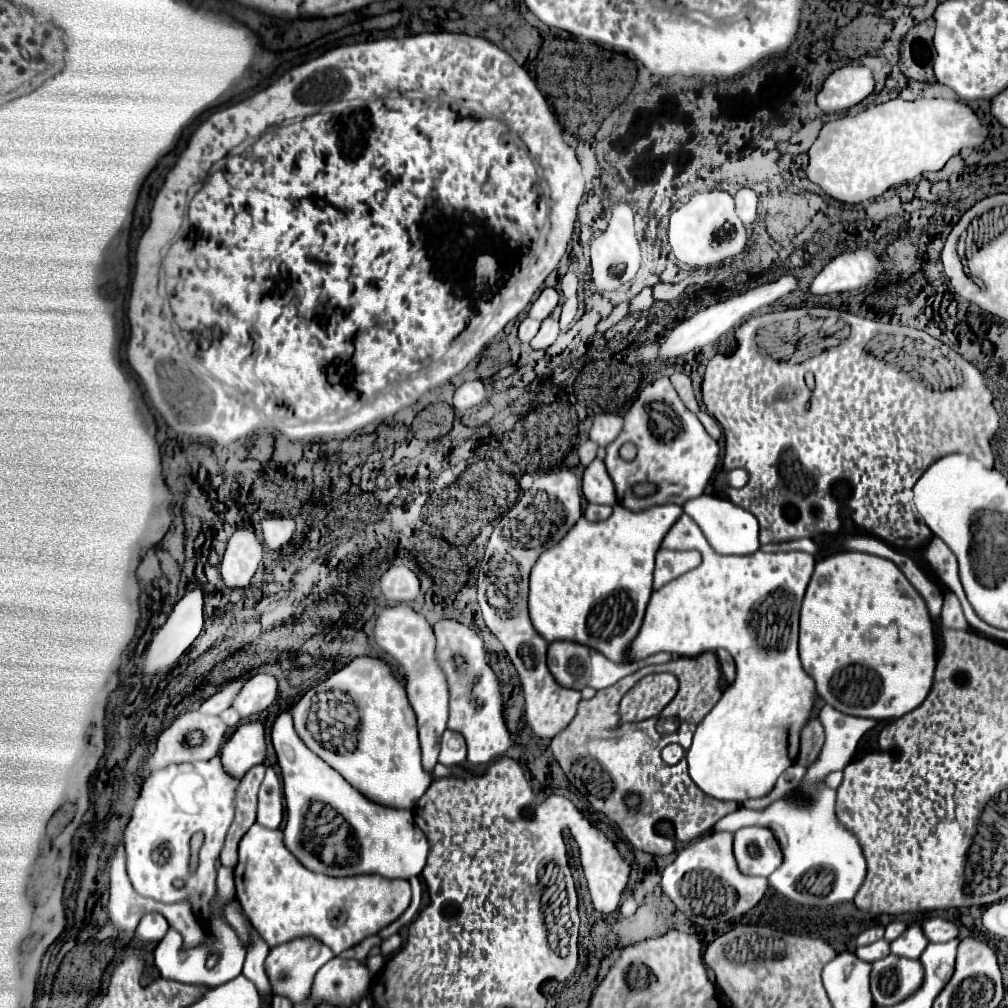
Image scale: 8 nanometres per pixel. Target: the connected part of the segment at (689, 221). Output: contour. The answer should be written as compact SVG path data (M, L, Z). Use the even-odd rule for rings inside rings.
M709 191L697 193L691 197L689 203L681 205L669 217L667 237L673 255L691 267L707 267L707 265L721 265L727 257L735 257L747 247L747 233L743 223L737 219L733 209L733 197L727 191ZM729 225L725 235L719 231Z

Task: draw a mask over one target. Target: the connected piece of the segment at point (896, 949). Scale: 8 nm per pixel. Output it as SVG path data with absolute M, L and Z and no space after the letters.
M909 925L893 943L891 943L891 953L909 957L909 959L919 959L925 947L929 945L929 939L925 937L921 925Z

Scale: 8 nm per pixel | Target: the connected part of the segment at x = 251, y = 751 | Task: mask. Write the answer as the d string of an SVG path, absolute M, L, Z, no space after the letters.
M249 721L237 727L221 749L223 765L235 775L245 775L267 757L267 721Z

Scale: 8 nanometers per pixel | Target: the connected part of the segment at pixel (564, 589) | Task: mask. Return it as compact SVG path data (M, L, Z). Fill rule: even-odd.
M613 505L613 515L605 521L587 521L581 517L573 529L553 547L549 547L535 563L529 579L529 615L533 627L549 643L575 641L599 649L605 657L617 663L629 663L625 649L641 627L645 605L651 597L655 555L663 537L683 513L679 505L653 505L643 511L631 511Z

